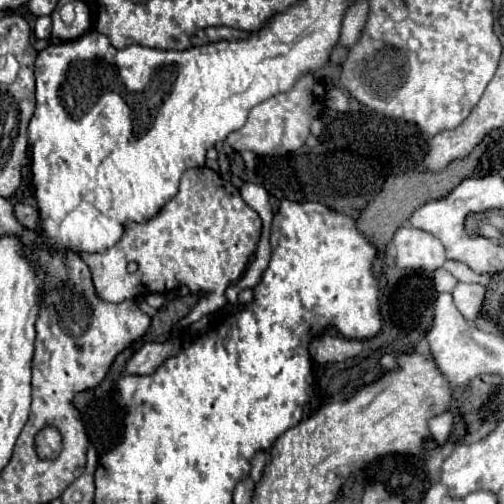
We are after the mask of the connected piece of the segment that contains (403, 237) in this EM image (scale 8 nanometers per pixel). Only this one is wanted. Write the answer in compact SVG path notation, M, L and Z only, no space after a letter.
M401 226L393 236L393 244L397 250L395 262L399 268L433 272L445 264L443 244L435 236L417 228Z

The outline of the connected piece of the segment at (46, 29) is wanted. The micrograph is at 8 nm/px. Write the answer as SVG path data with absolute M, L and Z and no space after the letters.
M39 16L35 20L33 34L35 34L37 40L49 40L49 36L51 36L51 18L49 16Z

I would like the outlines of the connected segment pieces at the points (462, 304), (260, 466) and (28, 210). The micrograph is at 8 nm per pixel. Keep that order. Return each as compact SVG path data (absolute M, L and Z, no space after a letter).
M459 282L453 290L453 302L455 302L457 310L467 320L475 320L481 316L481 300L483 298L485 298L485 286L483 284Z
M260 451L254 456L249 473L254 482L261 480L263 475L261 471L265 469L265 466L267 466L270 458L271 455L268 451Z
M17 204L15 206L15 216L17 220L21 220L21 224L25 224L27 228L39 230L39 210L33 206L25 206L25 204Z

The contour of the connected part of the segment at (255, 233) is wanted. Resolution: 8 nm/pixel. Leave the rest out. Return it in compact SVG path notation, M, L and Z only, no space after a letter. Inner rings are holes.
M203 166L203 168L189 168L183 172L177 194L153 218L149 218L147 222L127 222L123 238L115 246L111 246L105 252L95 252L95 254L79 252L79 256L91 268L93 284L97 286L97 294L109 302L133 300L135 296L147 296L147 294L155 294L155 292L163 294L177 286L189 286L191 292L205 292L207 296L197 302L197 308L177 324L177 328L187 328L187 326L191 326L191 318L197 320L197 318L211 314L227 304L225 288L231 282L239 280L241 274L245 272L249 256L257 248L259 236L261 236L259 214L243 202L239 190L231 182L223 180L217 172ZM129 262L139 264L137 272L133 272L133 274L127 272Z

